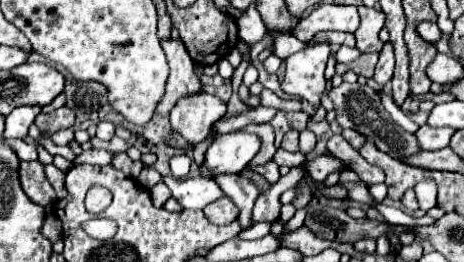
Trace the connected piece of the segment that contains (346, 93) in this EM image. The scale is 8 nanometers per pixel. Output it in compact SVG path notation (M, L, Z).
M342 82L340 86L334 86L330 88L328 92L330 100L334 102L334 112L336 112L336 122L342 126L342 128L354 128L358 132L362 132L368 140L372 140L376 144L378 150L390 154L390 156L410 156L410 154L416 154L418 152L418 142L414 138L414 134L402 130L398 124L392 122L390 114L384 110L382 106L382 100L380 100L380 94L370 88L368 84L348 84L348 82Z

